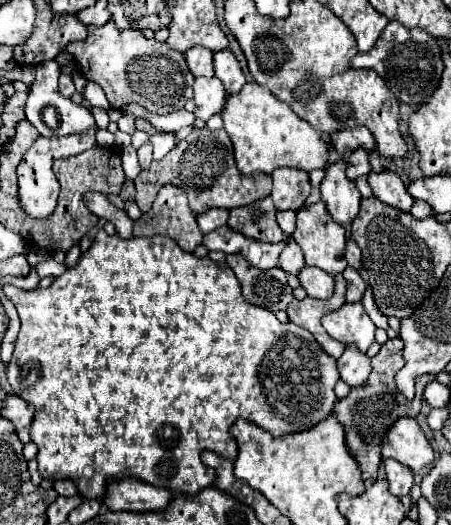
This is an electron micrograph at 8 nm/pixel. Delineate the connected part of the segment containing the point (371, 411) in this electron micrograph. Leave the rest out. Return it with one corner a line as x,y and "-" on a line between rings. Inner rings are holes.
399,337
383,343
379,353
371,359
373,371
371,371
369,379
361,387
353,387
345,399
339,399
335,403
335,409
333,409
335,419
345,429
347,451
357,461
363,479
375,479
377,477
377,469
381,465
381,439
387,435
391,423
401,419
401,417
415,419
419,415
419,409
421,409
421,405
407,403
407,399
397,391
397,387
393,383
395,373
405,365
405,361
401,357
401,345
403,345
403,341
-
351,433
355,433
361,439
359,447
351,447

